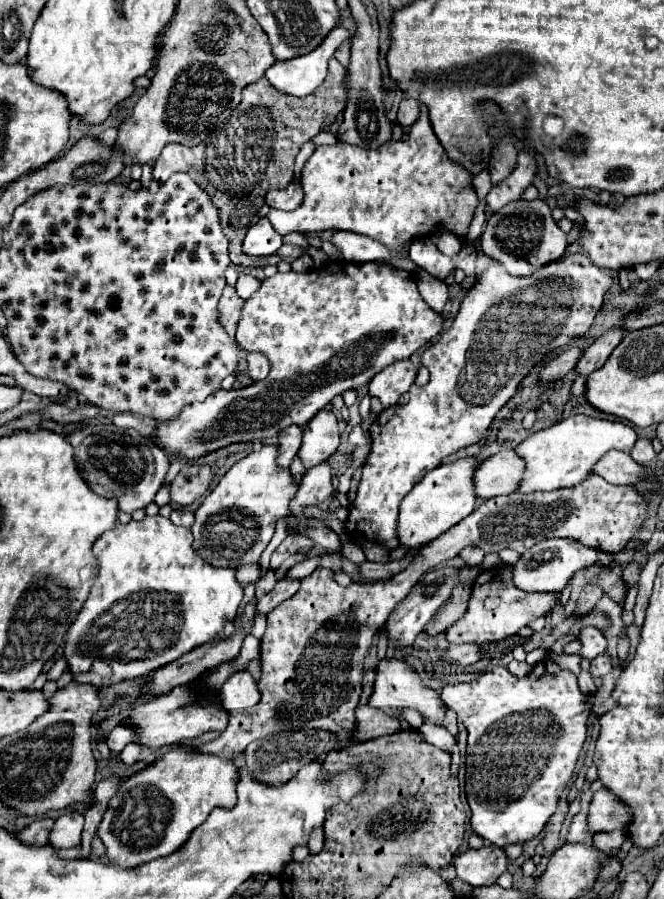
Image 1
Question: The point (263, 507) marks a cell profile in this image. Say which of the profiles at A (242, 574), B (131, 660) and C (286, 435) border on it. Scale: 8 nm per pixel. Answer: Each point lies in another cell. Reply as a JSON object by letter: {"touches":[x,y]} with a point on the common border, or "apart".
{"A":{"touches":[245,563]},"B":{"touches":[202,558]},"C":{"touches":[276,460]}}

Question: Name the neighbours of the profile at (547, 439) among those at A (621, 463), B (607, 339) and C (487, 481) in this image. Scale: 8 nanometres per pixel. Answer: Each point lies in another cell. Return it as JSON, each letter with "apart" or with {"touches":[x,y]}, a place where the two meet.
{"A":{"touches":[604,454]},"B":"apart","C":{"touches":[522,467]}}

